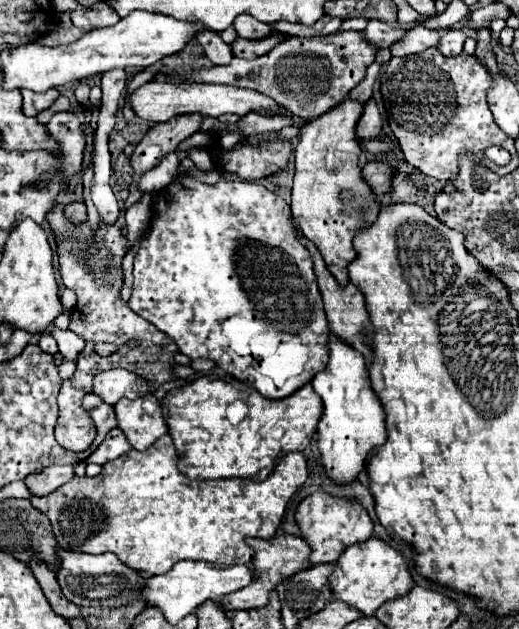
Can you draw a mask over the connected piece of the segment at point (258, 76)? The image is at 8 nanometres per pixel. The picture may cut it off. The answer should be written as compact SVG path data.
M356 31L314 35L308 39L286 37L270 53L252 61L234 57L230 65L194 71L192 81L254 89L272 97L292 115L300 119L314 119L346 99L346 95L366 77L366 69L374 63L374 57L376 49L364 39L362 33Z

